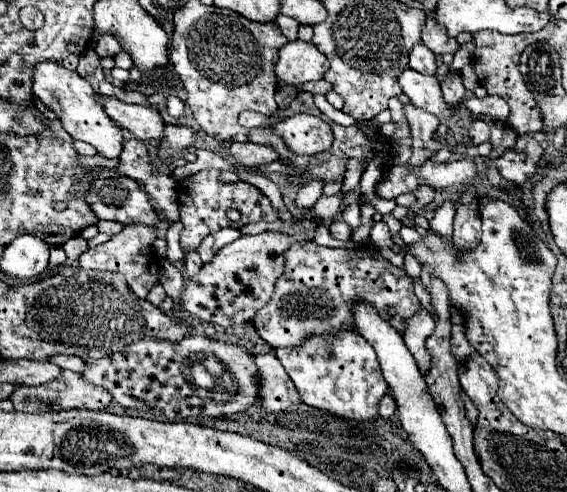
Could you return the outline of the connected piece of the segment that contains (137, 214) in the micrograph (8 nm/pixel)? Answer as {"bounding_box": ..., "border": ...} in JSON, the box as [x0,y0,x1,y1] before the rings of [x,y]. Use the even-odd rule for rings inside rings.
{"bounding_box":[87,176,159,226],"border":[[[121,176],[117,180],[95,180],[95,186],[91,186],[87,200],[91,202],[91,208],[99,220],[115,220],[123,226],[155,226],[159,222],[159,216],[151,206],[147,192],[127,176]]]}

